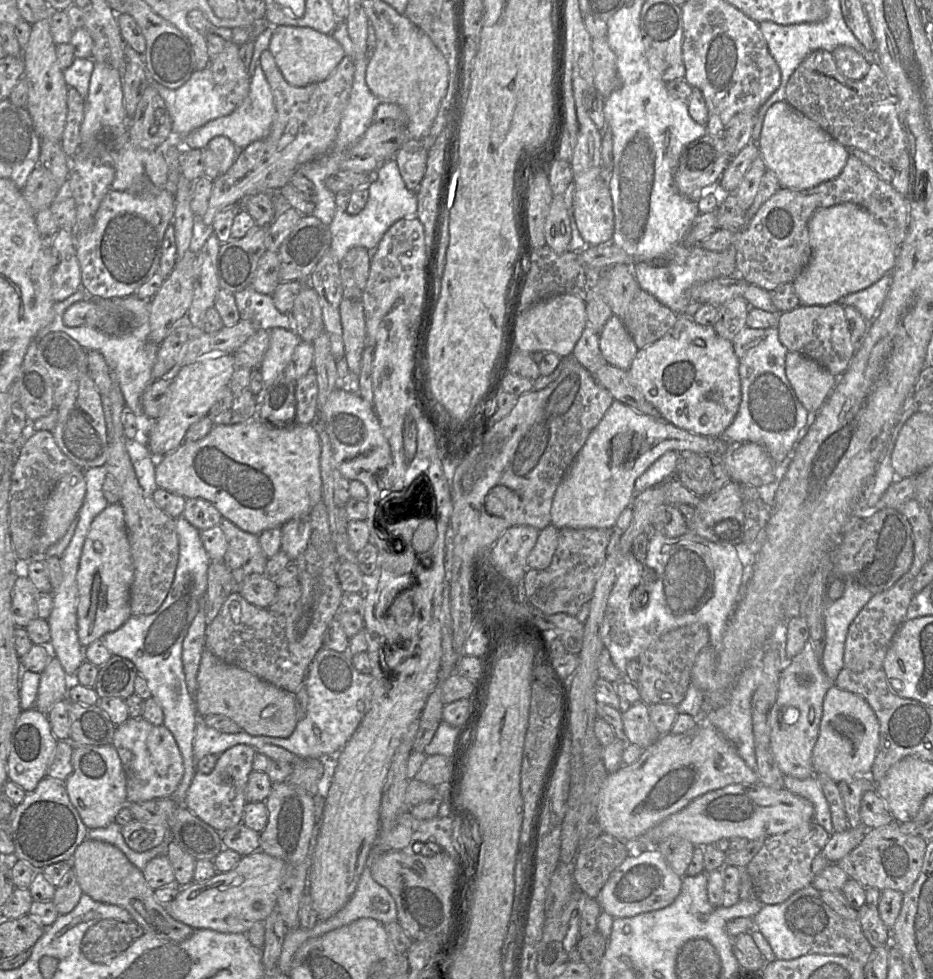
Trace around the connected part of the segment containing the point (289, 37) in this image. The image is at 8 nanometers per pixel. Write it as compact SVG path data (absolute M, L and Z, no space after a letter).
M298 26L273 27L269 50L285 80L295 87L305 87L327 79L346 56L342 46L331 34Z

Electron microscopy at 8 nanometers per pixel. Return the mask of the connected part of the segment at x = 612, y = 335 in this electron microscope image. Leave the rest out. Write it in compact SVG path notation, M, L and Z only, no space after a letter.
M612 315L599 334L599 348L606 362L622 370L628 370L639 350L623 324Z

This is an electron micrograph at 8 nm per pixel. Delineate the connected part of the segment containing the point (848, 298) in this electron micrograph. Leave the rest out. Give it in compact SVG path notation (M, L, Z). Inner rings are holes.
M892 271L885 274L871 286L848 294L838 301L842 306L855 307L870 325L879 313L887 296L892 280Z

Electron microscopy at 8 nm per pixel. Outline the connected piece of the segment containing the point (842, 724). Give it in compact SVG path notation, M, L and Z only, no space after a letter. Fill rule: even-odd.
M833 682L823 700L819 735L812 752L814 773L826 774L834 782L870 777L879 746L879 721L861 696L838 688Z

